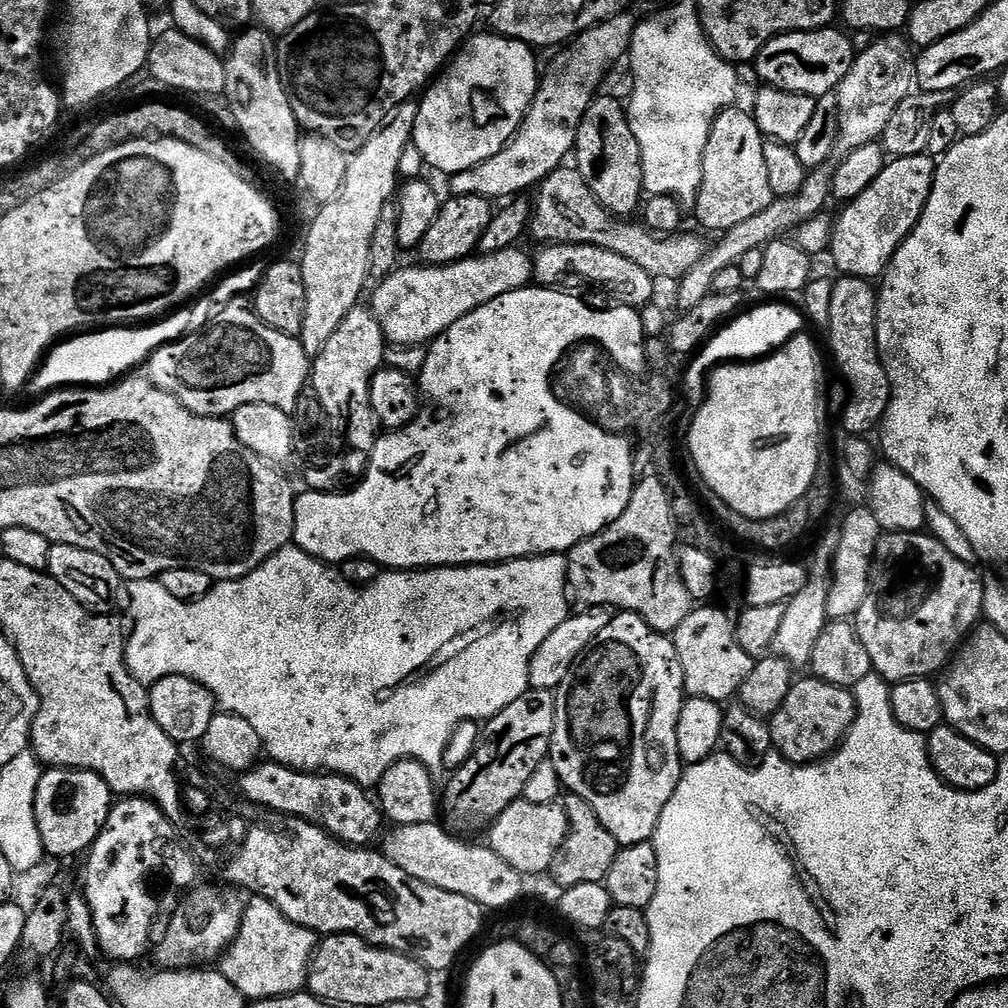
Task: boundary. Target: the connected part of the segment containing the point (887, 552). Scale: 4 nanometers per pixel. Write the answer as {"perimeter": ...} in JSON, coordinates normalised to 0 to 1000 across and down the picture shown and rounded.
{"perimeter":[[[920,527],[874,531],[869,538],[864,585],[847,612],[849,628],[855,641],[859,641],[859,649],[863,649],[868,670],[882,677],[925,673],[943,656],[961,628],[974,615],[978,575],[968,565],[965,561],[946,554],[946,550],[942,550],[942,546],[938,546],[938,542]]]}

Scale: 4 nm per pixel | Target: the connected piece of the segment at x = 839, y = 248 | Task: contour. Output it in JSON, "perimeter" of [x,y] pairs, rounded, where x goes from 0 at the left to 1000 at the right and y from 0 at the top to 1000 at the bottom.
{"perimeter":[[[920,153],[912,155],[890,155],[878,162],[877,168],[851,192],[851,196],[840,199],[833,210],[833,215],[828,215],[825,228],[825,241],[823,255],[829,261],[830,271],[838,274],[851,274],[854,278],[862,280],[876,275],[878,266],[885,259],[885,253],[893,247],[893,242],[905,230],[905,226],[913,219],[919,200],[923,196],[923,188],[927,181],[930,160]]]}

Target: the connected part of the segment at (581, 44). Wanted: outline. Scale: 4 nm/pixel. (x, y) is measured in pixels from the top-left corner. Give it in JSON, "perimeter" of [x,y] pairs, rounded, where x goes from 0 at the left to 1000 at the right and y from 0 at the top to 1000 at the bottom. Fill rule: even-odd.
{"perimeter":[[[616,14],[600,23],[590,24],[566,41],[559,49],[560,56],[549,62],[544,76],[535,80],[528,104],[506,141],[497,151],[490,153],[490,157],[482,157],[482,161],[466,169],[447,172],[447,193],[503,199],[520,192],[523,187],[531,188],[547,171],[555,169],[563,160],[560,158],[568,154],[573,125],[592,94],[591,86],[615,59],[618,61],[624,55],[630,28],[629,20],[623,14]]]}

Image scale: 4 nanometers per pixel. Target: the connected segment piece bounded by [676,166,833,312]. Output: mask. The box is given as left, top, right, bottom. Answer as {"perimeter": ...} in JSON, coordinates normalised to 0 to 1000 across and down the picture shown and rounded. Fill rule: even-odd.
{"perimeter":[[[821,165],[805,168],[799,174],[796,188],[792,188],[792,192],[767,197],[766,202],[760,204],[760,208],[748,212],[748,216],[740,216],[740,220],[732,220],[732,224],[717,231],[711,237],[714,239],[707,246],[705,243],[692,258],[691,263],[688,264],[674,279],[671,292],[671,302],[675,306],[673,308],[680,310],[688,307],[692,301],[698,299],[702,293],[705,293],[708,274],[720,265],[732,263],[742,248],[757,247],[758,243],[763,242],[765,238],[781,235],[789,231],[790,227],[796,225],[804,216],[814,213],[818,209],[817,201],[825,194],[825,173],[826,168]]]}

